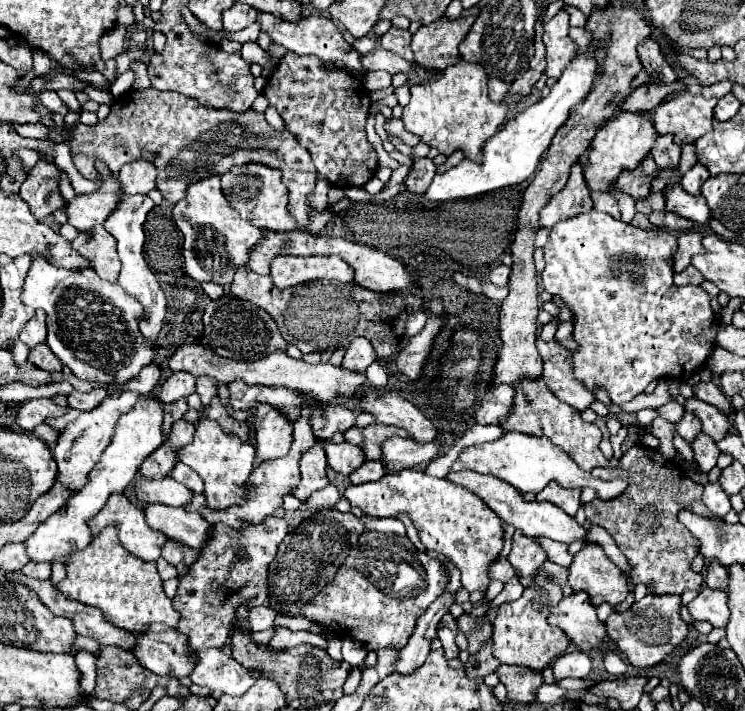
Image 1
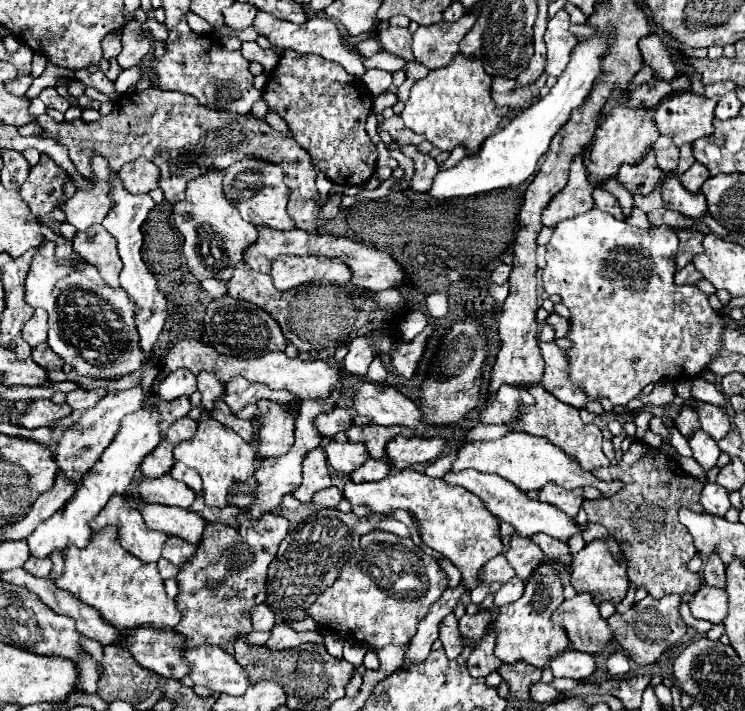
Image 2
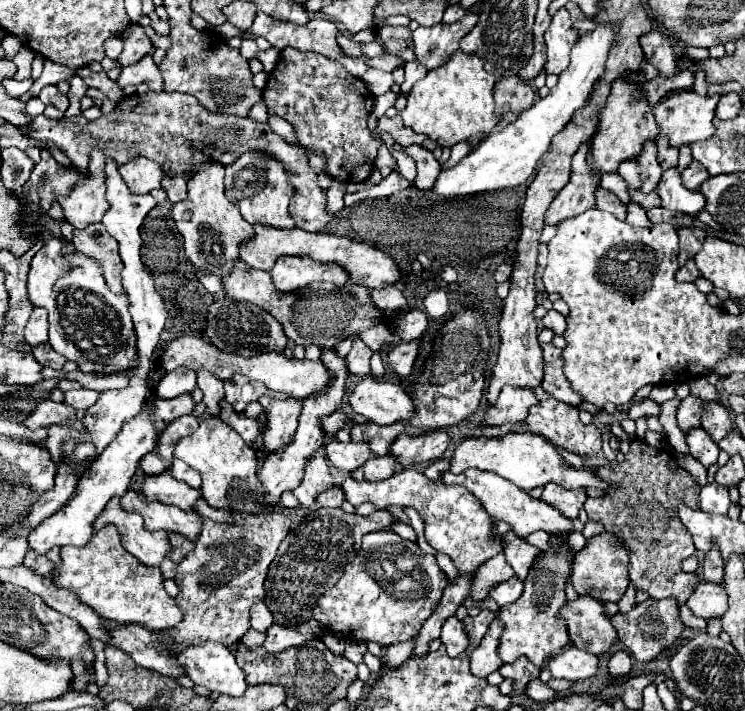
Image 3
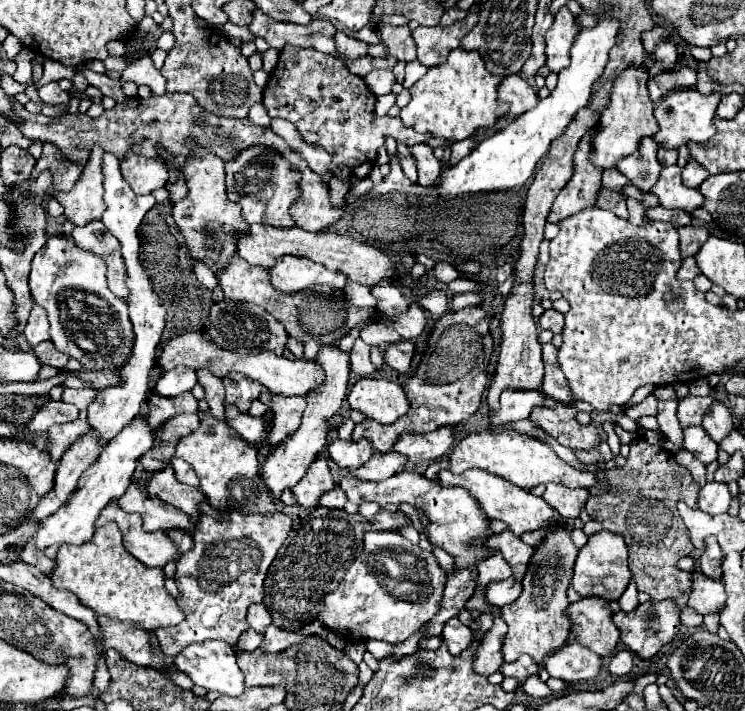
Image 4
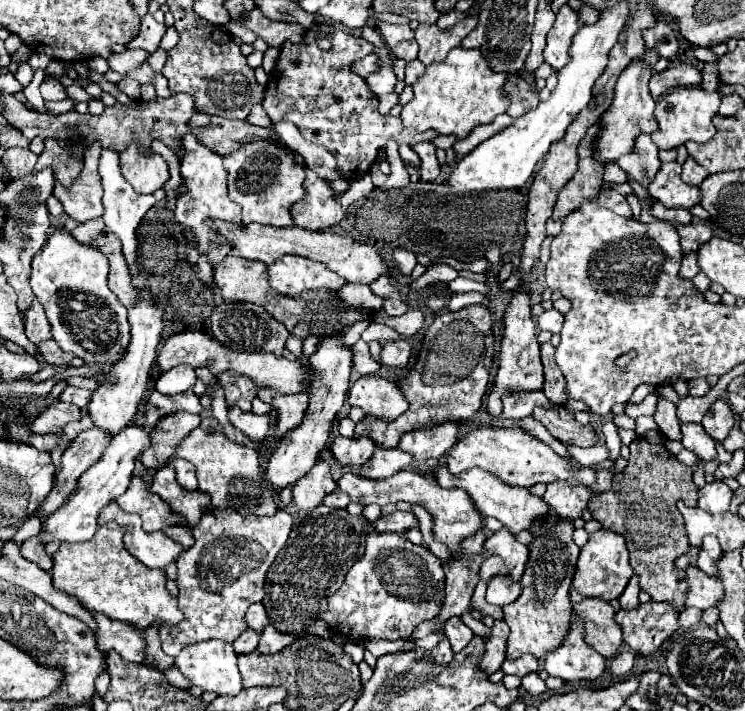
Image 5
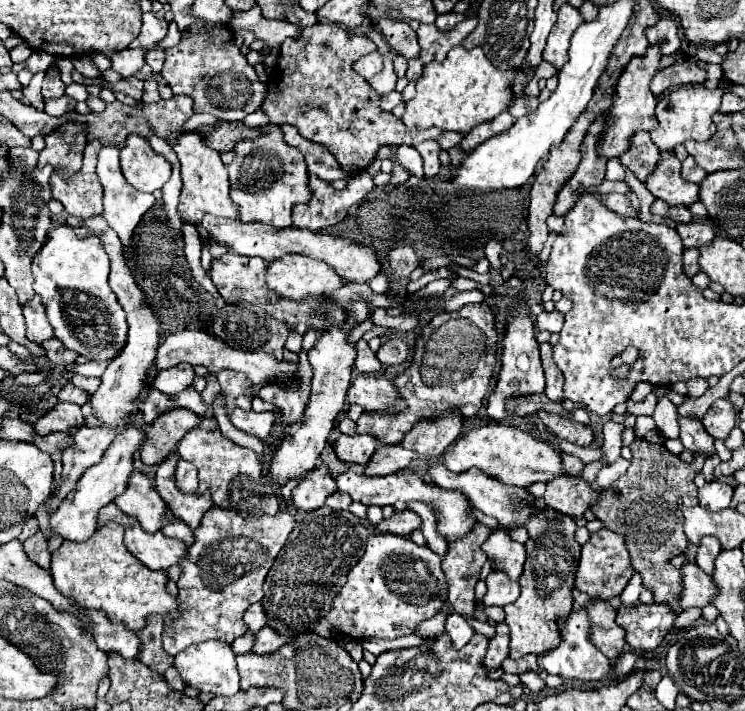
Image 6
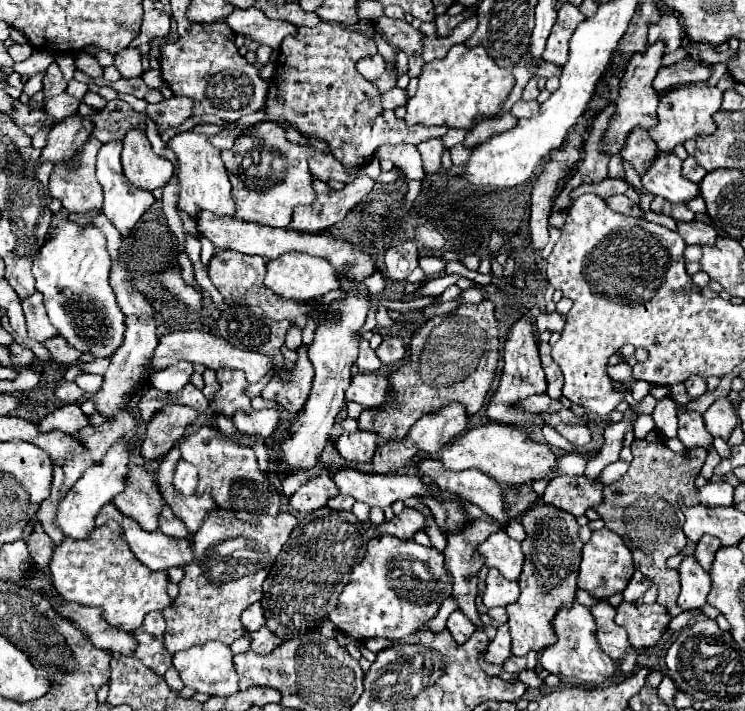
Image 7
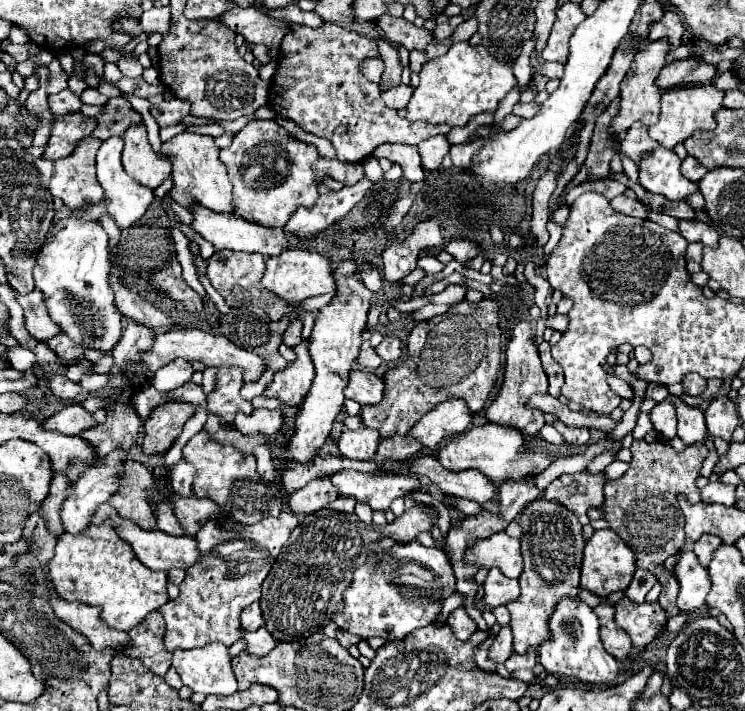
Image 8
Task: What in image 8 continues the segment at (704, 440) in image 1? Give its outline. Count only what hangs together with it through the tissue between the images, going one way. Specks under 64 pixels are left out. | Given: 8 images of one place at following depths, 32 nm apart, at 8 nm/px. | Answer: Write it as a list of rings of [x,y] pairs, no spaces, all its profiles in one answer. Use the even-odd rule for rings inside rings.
[[[668,396],[668,400],[676,406],[676,414],[678,414],[678,436],[682,438],[682,442],[686,446],[694,444],[694,442],[704,442],[704,438],[708,436],[706,424],[704,424],[704,412],[700,408],[688,406],[680,396]]]

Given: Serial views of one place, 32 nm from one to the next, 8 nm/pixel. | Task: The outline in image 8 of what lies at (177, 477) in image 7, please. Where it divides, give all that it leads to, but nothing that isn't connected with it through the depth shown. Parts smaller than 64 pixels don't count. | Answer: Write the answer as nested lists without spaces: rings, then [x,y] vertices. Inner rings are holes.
[[[184,460],[176,462],[172,472],[172,488],[178,496],[190,496],[192,494],[192,480],[194,480],[194,468],[186,464]]]

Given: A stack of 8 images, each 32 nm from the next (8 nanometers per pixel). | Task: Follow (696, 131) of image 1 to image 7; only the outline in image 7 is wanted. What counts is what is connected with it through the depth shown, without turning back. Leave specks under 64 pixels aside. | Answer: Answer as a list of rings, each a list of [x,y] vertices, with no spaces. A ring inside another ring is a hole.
[[[690,84],[668,90],[660,96],[660,106],[658,106],[660,122],[656,128],[650,128],[650,136],[654,138],[660,150],[672,152],[676,144],[684,144],[686,140],[696,138],[698,134],[712,134],[716,130],[712,114],[720,110],[720,104],[722,104],[722,92],[708,84]]]

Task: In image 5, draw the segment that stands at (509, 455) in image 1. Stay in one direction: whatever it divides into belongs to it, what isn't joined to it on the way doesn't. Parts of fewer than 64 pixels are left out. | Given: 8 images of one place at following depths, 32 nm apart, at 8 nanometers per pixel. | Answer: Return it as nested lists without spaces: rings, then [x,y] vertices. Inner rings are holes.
[[[476,428],[468,432],[460,442],[456,442],[450,452],[446,454],[446,466],[452,474],[460,474],[470,468],[482,468],[484,472],[490,472],[498,476],[502,482],[512,486],[530,488],[538,482],[554,482],[554,480],[566,480],[570,484],[586,484],[592,486],[596,480],[596,466],[584,466],[580,470],[572,470],[564,458],[560,458],[548,444],[534,438],[532,434],[520,430],[520,428]]]

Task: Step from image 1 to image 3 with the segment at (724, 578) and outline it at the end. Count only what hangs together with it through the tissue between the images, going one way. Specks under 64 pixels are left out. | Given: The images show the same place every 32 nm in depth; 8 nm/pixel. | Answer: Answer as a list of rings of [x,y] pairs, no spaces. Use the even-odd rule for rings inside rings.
[[[710,548],[710,552],[704,554],[704,560],[700,564],[700,574],[708,582],[722,584],[722,578],[724,578],[724,560],[722,560],[718,548]]]

